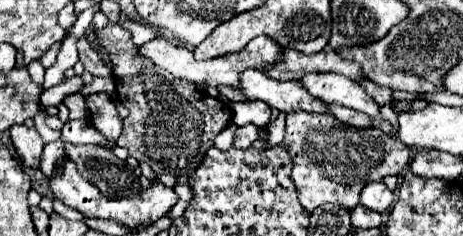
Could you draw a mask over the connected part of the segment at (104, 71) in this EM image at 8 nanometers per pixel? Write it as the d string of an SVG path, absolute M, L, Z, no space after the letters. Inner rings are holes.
M84 37L78 39L78 55L80 55L84 69L90 71L92 75L96 75L96 77L110 77L112 75L112 69L100 61L100 55L90 49L88 39L84 39Z

